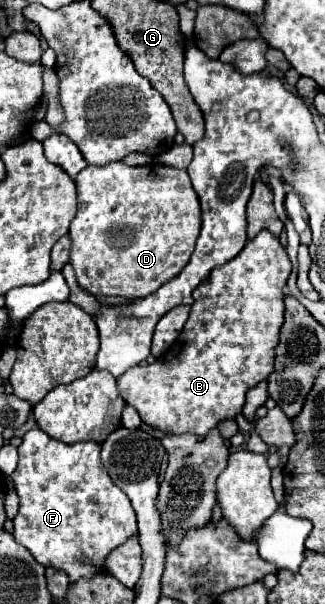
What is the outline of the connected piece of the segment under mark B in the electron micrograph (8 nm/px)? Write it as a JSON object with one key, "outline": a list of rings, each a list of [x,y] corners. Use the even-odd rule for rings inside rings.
{"outline":[[[262,229],[254,239],[250,239],[250,241],[246,243],[246,247],[240,251],[240,255],[236,255],[236,257],[234,257],[232,261],[228,261],[226,265],[216,267],[216,269],[212,271],[212,275],[210,275],[210,281],[204,283],[204,285],[200,285],[202,289],[196,289],[196,291],[192,293],[192,297],[194,297],[192,313],[190,313],[190,317],[188,317],[188,321],[186,321],[186,327],[184,327],[184,331],[180,333],[178,341],[172,345],[172,351],[164,353],[164,355],[162,355],[160,359],[156,359],[152,365],[144,365],[144,367],[138,365],[138,367],[132,367],[132,369],[128,369],[126,373],[120,375],[118,391],[120,391],[122,399],[124,399],[128,405],[136,407],[136,411],[140,413],[140,417],[142,417],[144,423],[148,423],[150,427],[160,429],[160,431],[164,431],[164,433],[198,433],[198,435],[206,435],[206,433],[208,433],[212,427],[216,427],[220,421],[224,421],[224,419],[234,419],[234,417],[242,411],[242,407],[244,407],[246,391],[252,389],[254,385],[258,385],[260,381],[264,381],[264,379],[272,373],[274,347],[278,345],[278,331],[280,331],[282,321],[284,321],[284,285],[286,285],[286,279],[288,279],[290,271],[292,271],[292,263],[290,263],[288,255],[286,255],[286,249],[280,245],[280,241],[278,241],[270,231]]]}

